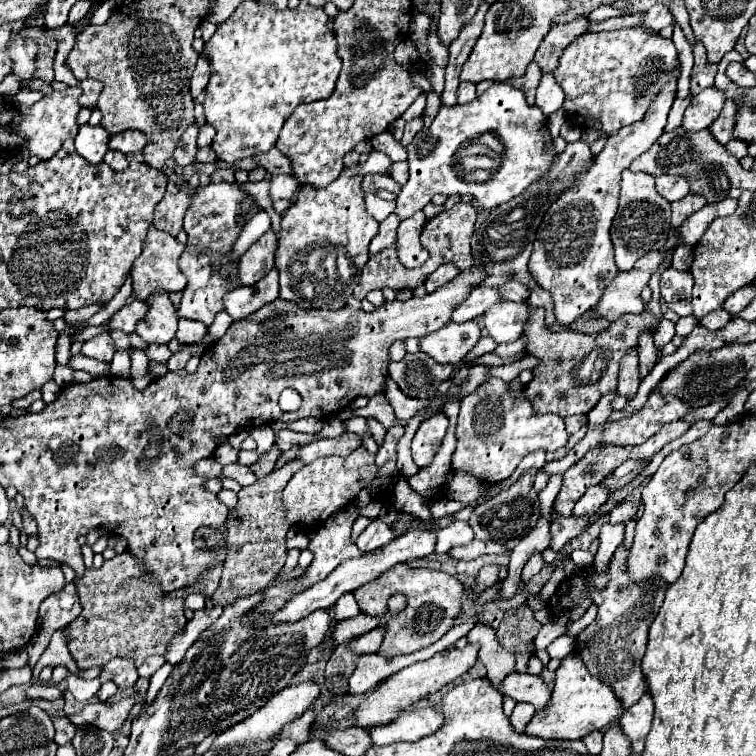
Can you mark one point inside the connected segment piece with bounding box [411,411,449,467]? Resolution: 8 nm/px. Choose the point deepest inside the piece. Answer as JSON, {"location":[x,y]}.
{"location":[428,439]}

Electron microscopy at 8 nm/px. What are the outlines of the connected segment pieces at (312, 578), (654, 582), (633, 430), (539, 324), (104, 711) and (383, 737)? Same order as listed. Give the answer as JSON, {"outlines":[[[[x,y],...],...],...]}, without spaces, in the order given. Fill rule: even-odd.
{"outlines":[[[[373,500],[363,509],[360,509],[357,505],[347,505],[347,507],[343,507],[341,511],[337,511],[335,515],[331,515],[331,519],[327,519],[327,523],[323,523],[323,525],[319,527],[319,531],[315,531],[315,535],[313,535],[311,541],[309,541],[309,549],[315,551],[315,559],[313,559],[313,563],[309,565],[309,571],[307,571],[303,577],[299,577],[299,579],[293,579],[293,581],[283,583],[283,587],[289,587],[289,585],[291,585],[293,589],[303,591],[303,589],[307,589],[309,585],[315,585],[315,581],[325,579],[339,563],[345,563],[347,559],[355,559],[355,557],[367,555],[367,553],[359,551],[357,545],[351,541],[351,527],[353,527],[355,519],[361,515],[371,519],[377,518],[382,506],[383,504],[380,501]]],[[[621,545],[615,553],[615,559],[611,559],[609,585],[605,589],[601,589],[601,591],[591,589],[593,575],[587,569],[575,577],[567,579],[549,601],[551,611],[565,611],[565,609],[573,609],[573,605],[579,603],[579,599],[583,595],[587,595],[599,607],[597,619],[585,631],[581,631],[577,635],[575,649],[583,657],[583,663],[591,671],[591,675],[605,681],[619,695],[625,709],[635,705],[641,699],[641,695],[647,693],[647,683],[643,679],[645,675],[641,671],[641,659],[645,655],[649,625],[655,619],[655,603],[657,603],[657,611],[659,611],[659,607],[665,599],[665,591],[667,591],[667,583],[661,577],[659,579],[651,577],[649,581],[643,581],[643,585],[631,581],[627,575],[627,559],[629,559],[629,547]]],[[[651,393],[649,399],[647,399],[647,403],[645,403],[645,407],[643,407],[641,411],[637,411],[633,417],[623,419],[623,421],[619,421],[619,423],[603,423],[603,425],[597,427],[595,431],[589,431],[563,459],[547,463],[543,469],[545,469],[549,475],[565,473],[571,465],[575,465],[575,463],[585,455],[587,449],[591,449],[591,447],[595,447],[595,445],[599,445],[599,443],[615,443],[615,445],[623,445],[623,447],[625,447],[625,445],[641,445],[641,443],[647,441],[651,435],[655,435],[665,423],[681,419],[687,411],[689,411],[689,405],[683,403],[681,399],[663,399],[659,393]]],[[[531,309],[527,327],[523,337],[527,339],[527,349],[541,361],[537,369],[533,369],[535,379],[525,385],[527,397],[531,399],[535,411],[539,413],[557,413],[561,417],[589,413],[597,401],[617,389],[619,365],[621,359],[631,351],[639,349],[641,331],[653,333],[659,319],[647,311],[639,315],[621,315],[617,321],[611,321],[609,327],[601,333],[585,335],[575,331],[551,333],[545,327],[545,309]]],[[[123,697],[117,703],[89,703],[81,711],[67,715],[67,719],[75,727],[97,727],[109,733],[121,731],[123,723],[129,717],[129,711],[133,709],[135,699],[133,697]]],[[[427,707],[415,711],[403,711],[395,723],[373,727],[369,735],[375,747],[397,743],[397,741],[419,741],[427,735],[433,735],[443,725],[443,713]]]]}

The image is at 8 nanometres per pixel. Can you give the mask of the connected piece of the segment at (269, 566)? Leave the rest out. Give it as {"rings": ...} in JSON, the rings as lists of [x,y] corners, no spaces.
{"rings":[[[291,461],[281,469],[275,469],[271,475],[257,479],[253,485],[243,487],[239,491],[239,505],[235,507],[235,511],[229,511],[227,517],[229,557],[227,563],[223,565],[221,585],[211,597],[212,605],[224,608],[227,603],[233,603],[237,597],[247,597],[261,591],[283,569],[289,551],[285,537],[291,529],[291,523],[287,521],[287,509],[283,507],[279,491],[283,493],[287,481],[303,467],[305,467],[303,461]]]}

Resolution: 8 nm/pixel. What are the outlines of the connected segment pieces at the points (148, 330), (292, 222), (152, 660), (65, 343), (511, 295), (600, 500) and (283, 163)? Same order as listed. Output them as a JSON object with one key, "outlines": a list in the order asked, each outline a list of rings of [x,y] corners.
{"outlines":[[[[167,293],[153,295],[153,299],[147,299],[147,303],[149,303],[149,315],[143,321],[139,321],[135,333],[147,343],[167,345],[177,331],[179,321],[177,309]]],[[[359,165],[343,167],[341,175],[323,189],[303,185],[295,205],[283,215],[281,239],[275,255],[275,267],[279,269],[281,299],[297,303],[301,309],[341,309],[353,295],[359,283],[361,269],[369,261],[369,243],[379,231],[379,223],[365,209],[365,193],[361,189],[363,175]]],[[[153,655],[153,657],[147,657],[145,663],[143,663],[137,671],[139,671],[141,677],[151,677],[163,663],[165,663],[165,657],[161,657],[161,655]]],[[[63,331],[63,333],[59,333],[59,343],[57,343],[57,363],[59,365],[67,365],[67,361],[69,361],[69,347],[71,347],[71,337]]],[[[509,281],[509,283],[501,285],[499,289],[503,289],[503,299],[507,299],[507,301],[525,301],[529,297],[527,285],[523,285],[519,281],[513,281],[513,283]]],[[[603,483],[589,487],[587,493],[575,505],[573,515],[591,515],[591,511],[597,511],[607,499],[609,499],[609,489]]],[[[273,147],[271,151],[263,153],[263,155],[255,155],[259,159],[259,163],[271,173],[271,175],[279,175],[279,173],[287,173],[293,175],[291,169],[291,161],[287,159],[287,155],[281,155],[281,151],[277,147]]]]}

